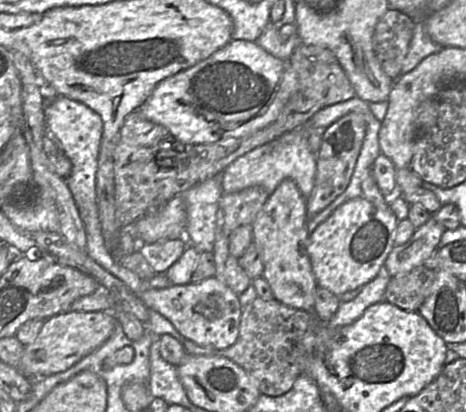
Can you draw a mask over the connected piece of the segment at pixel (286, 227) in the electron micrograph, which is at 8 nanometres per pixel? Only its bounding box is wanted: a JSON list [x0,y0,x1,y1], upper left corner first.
[252,179,317,312]

